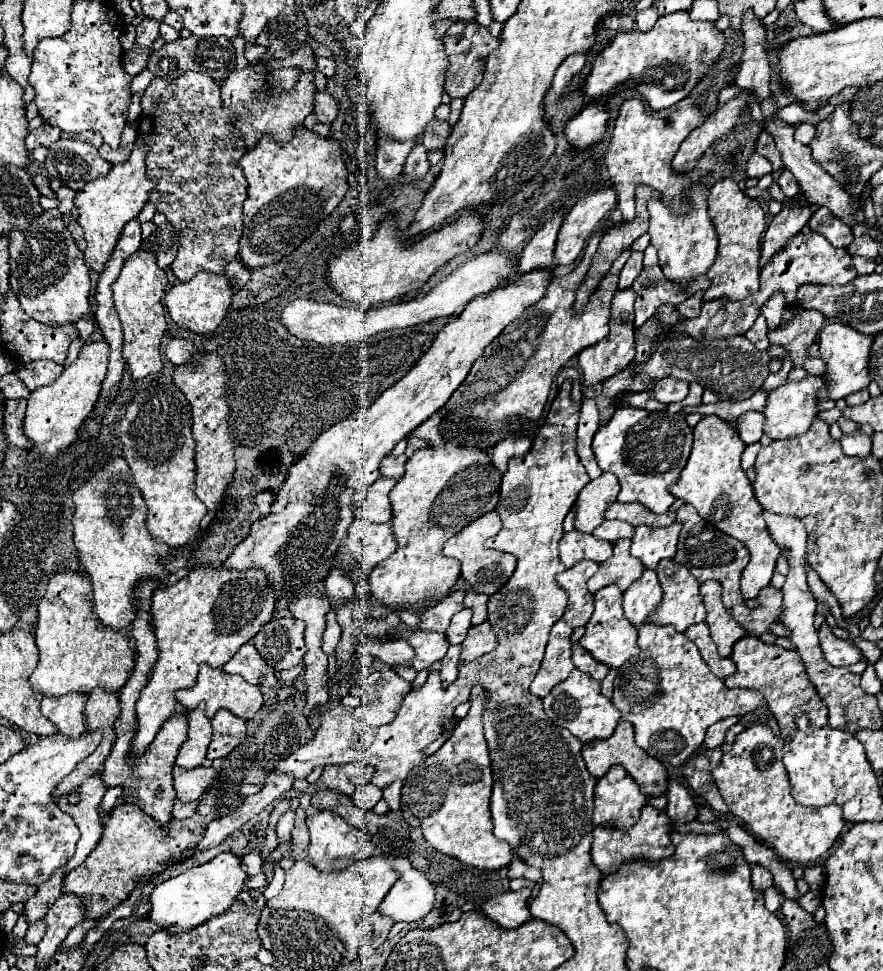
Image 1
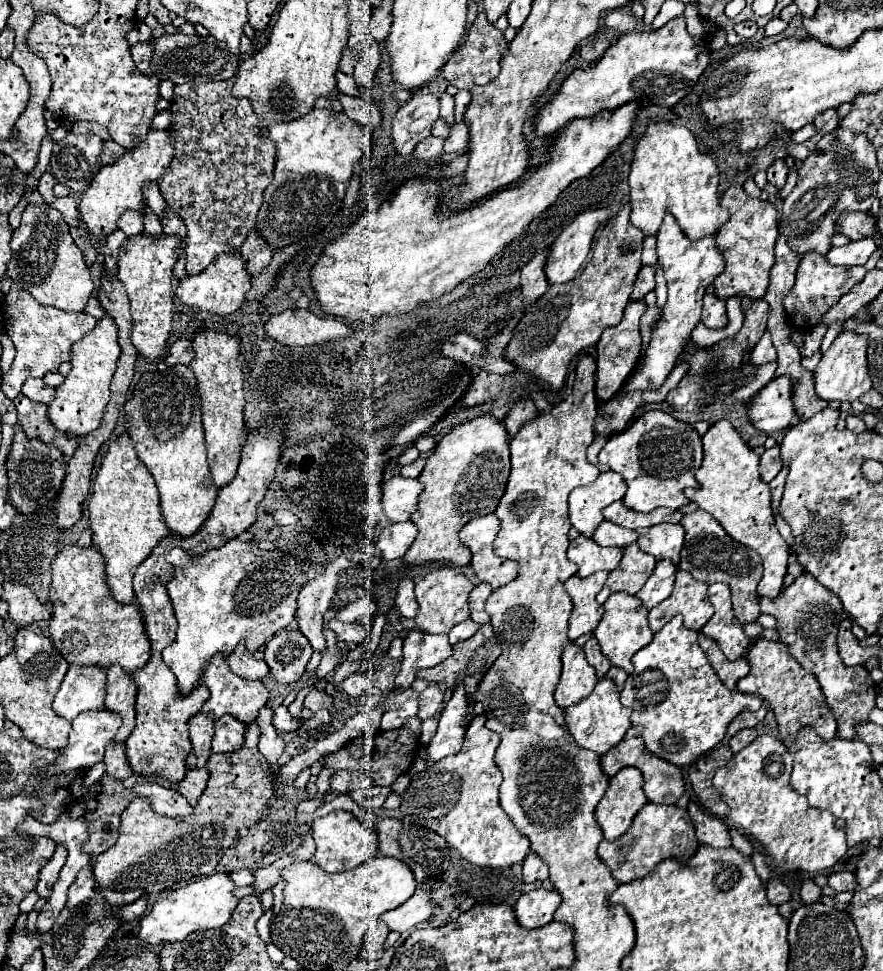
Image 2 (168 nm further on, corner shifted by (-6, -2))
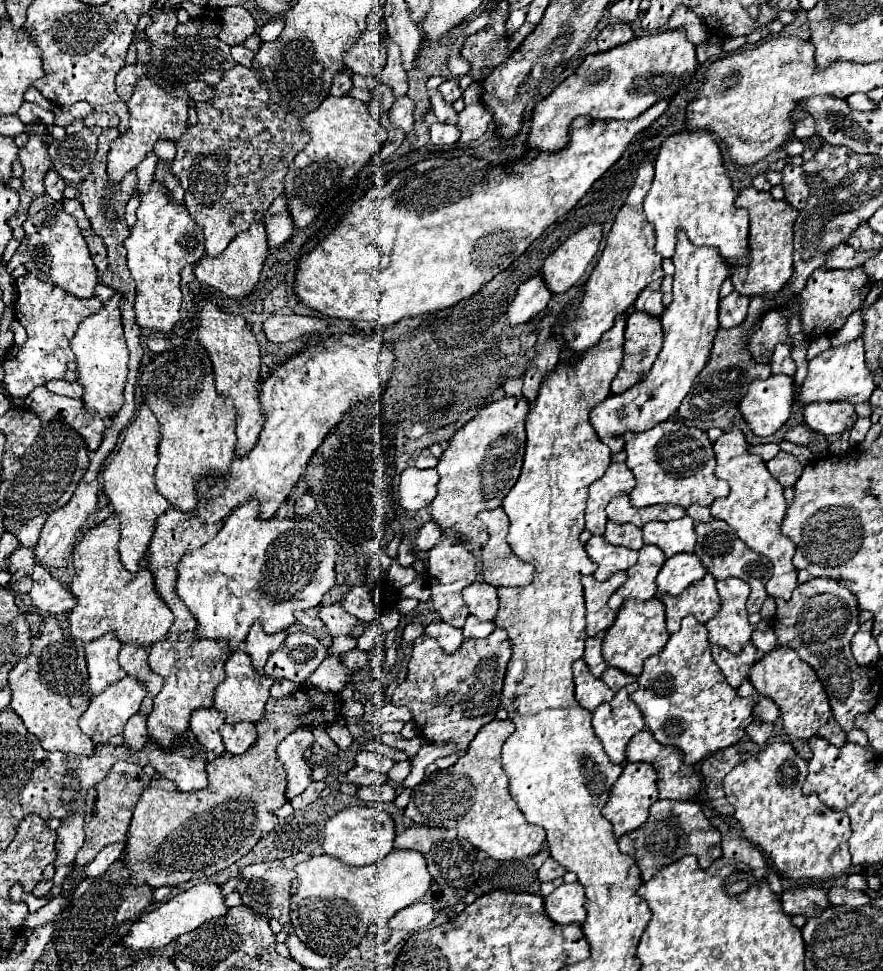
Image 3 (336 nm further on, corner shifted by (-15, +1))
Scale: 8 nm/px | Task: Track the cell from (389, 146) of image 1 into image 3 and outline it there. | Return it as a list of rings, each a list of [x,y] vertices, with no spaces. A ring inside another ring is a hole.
[[[455,78],[443,82],[443,84],[439,86],[439,90],[441,90],[441,94],[443,94],[445,100],[457,100],[457,98],[461,98],[461,94],[463,94],[463,90],[459,88],[459,80],[455,80]]]

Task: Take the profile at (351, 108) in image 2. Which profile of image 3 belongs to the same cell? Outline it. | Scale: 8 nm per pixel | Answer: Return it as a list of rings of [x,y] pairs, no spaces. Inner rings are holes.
[[[407,96],[397,98],[397,100],[393,102],[393,108],[389,110],[389,120],[391,120],[395,126],[403,128],[405,134],[409,134],[409,132],[413,130],[413,124],[415,124],[413,110],[415,110],[415,102],[413,102],[411,98],[407,98]]]

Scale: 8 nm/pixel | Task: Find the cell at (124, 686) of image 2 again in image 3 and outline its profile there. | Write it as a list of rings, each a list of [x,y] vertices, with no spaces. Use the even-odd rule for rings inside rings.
[[[123,646],[121,652],[119,652],[121,668],[127,674],[137,676],[139,680],[143,680],[147,684],[149,694],[147,694],[147,698],[141,704],[141,714],[145,714],[145,716],[151,714],[151,710],[153,710],[153,696],[157,696],[161,686],[163,686],[163,678],[149,668],[147,656],[149,656],[149,652],[147,652],[145,646]]]

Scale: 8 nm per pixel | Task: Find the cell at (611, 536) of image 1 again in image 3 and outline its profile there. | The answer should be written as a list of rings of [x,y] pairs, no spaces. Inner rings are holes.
[[[607,522],[607,530],[605,530],[603,538],[613,546],[625,546],[631,550],[643,548],[643,530],[637,526],[631,526],[631,524]]]

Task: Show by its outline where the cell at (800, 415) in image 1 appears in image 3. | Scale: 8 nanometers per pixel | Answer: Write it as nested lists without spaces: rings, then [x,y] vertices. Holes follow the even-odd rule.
[[[773,374],[767,380],[751,382],[749,392],[739,402],[739,412],[741,412],[743,420],[749,424],[749,428],[753,430],[753,434],[771,436],[789,420],[791,410],[793,410],[793,402],[795,402],[795,384],[793,384],[793,380],[787,378],[787,376],[775,376]]]

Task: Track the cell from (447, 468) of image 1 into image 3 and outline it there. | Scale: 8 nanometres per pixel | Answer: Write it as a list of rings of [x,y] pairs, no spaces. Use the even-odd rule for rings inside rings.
[[[501,398],[481,408],[463,428],[459,428],[449,440],[449,448],[443,452],[437,464],[437,472],[441,476],[437,484],[437,496],[431,502],[431,516],[441,526],[443,532],[455,530],[463,532],[463,544],[467,546],[483,546],[489,538],[487,528],[477,520],[477,514],[487,508],[499,508],[503,498],[509,494],[513,484],[519,478],[525,450],[525,416],[529,412],[529,402],[525,398]]]

